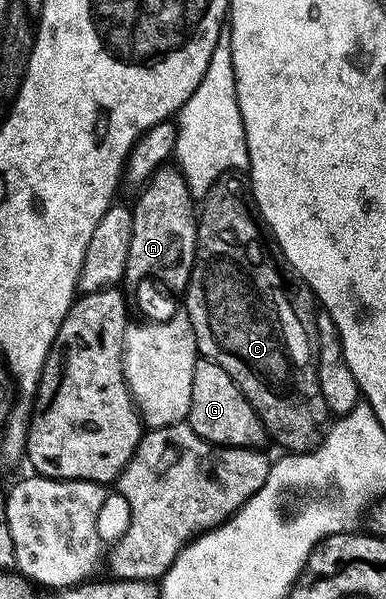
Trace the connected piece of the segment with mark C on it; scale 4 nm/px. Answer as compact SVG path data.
M244 169L228 170L213 181L200 203L195 248L197 259L193 261L189 282L183 291L183 313L193 329L198 355L219 364L219 368L231 376L233 383L253 405L253 411L261 417L272 441L274 438L279 445L286 446L286 451L304 452L321 441L331 418L319 388L315 338L301 319L301 310L305 314L314 313L313 289L281 255L265 217L249 195L250 190L249 175Z

